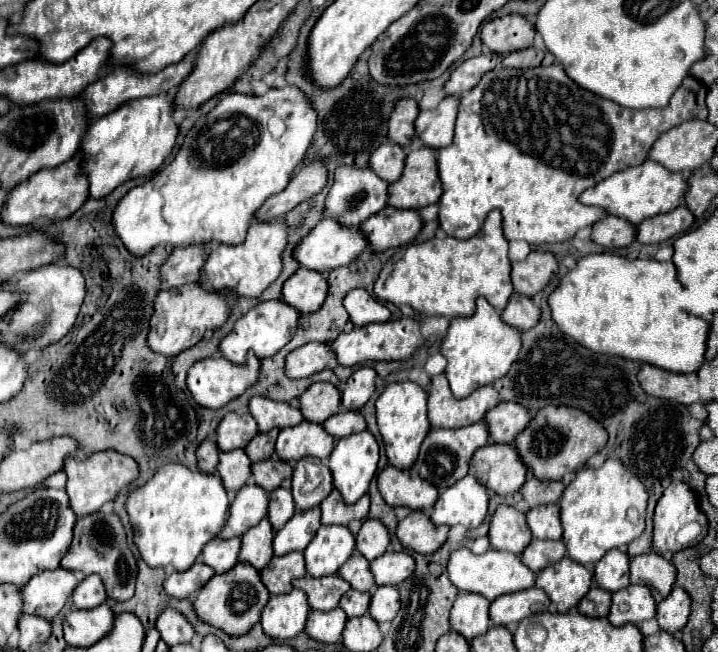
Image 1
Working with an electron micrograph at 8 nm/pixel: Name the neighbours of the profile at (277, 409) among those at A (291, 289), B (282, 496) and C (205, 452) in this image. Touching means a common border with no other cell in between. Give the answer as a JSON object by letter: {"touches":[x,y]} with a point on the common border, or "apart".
{"A":"apart","B":"apart","C":"apart"}

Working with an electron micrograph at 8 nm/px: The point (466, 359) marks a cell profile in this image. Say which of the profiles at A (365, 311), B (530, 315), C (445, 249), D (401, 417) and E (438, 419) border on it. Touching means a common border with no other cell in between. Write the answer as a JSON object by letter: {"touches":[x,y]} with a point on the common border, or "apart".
{"A":"apart","B":{"touches":[507,324]},"C":{"touches":[475,308]},"D":"apart","E":{"touches":[468,395]}}

